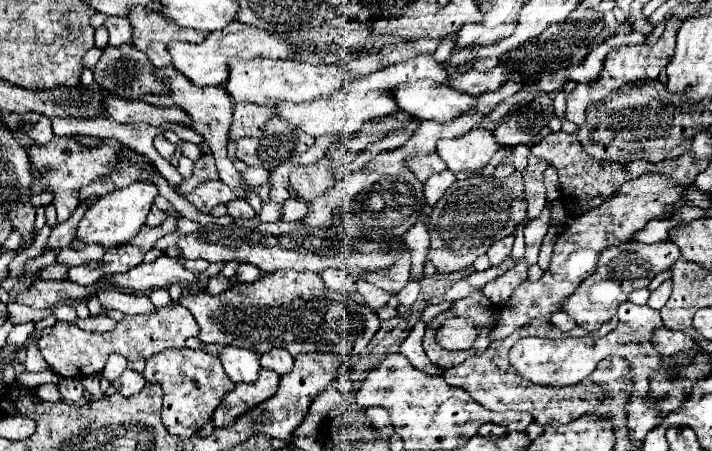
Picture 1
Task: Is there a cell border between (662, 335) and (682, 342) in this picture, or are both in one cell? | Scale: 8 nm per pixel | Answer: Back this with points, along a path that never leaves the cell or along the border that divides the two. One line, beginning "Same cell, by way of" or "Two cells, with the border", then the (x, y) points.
Same cell, by way of (671, 344)

